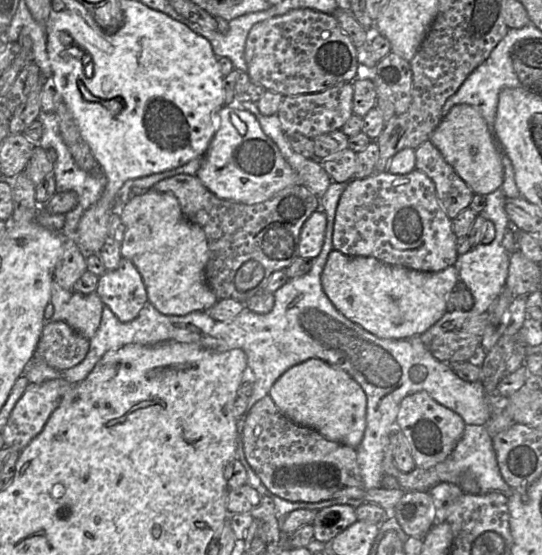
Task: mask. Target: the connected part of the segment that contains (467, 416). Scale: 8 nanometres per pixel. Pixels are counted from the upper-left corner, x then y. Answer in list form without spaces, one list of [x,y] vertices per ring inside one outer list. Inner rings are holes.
[[[237,96],[229,105],[244,109],[258,120],[262,131],[277,146],[282,157],[297,174],[301,185],[307,187],[324,207],[326,231],[324,244],[319,255],[313,259],[308,273],[289,279],[274,293],[274,306],[265,314],[258,314],[244,308],[231,320],[213,319],[206,311],[194,311],[184,316],[164,315],[150,302],[147,302],[139,315],[132,321],[123,323],[104,304],[99,329],[89,339],[90,347],[84,360],[78,365],[58,371],[51,368],[40,357],[34,356],[25,367],[29,383],[43,383],[53,379],[64,379],[69,384],[84,380],[94,369],[103,355],[128,344],[154,345],[165,340],[197,344],[207,350],[223,352],[241,349],[247,357],[247,365],[254,375],[253,392],[247,401],[246,410],[251,411],[257,401],[268,395],[273,384],[288,369],[308,359],[321,359],[331,366],[348,373],[363,389],[367,398],[366,427],[363,438],[356,448],[357,461],[366,489],[382,487],[385,473],[382,467],[386,439],[394,431],[401,401],[408,395],[426,391],[437,403],[454,411],[466,424],[461,439],[451,454],[435,465],[440,482],[458,485],[459,478],[471,474],[478,482],[481,492],[505,492],[512,490],[503,479],[496,460],[492,438],[484,424],[498,407],[506,407],[507,399],[499,395],[488,396],[480,381],[466,382],[460,379],[450,364],[437,360],[430,352],[432,339],[444,332],[458,329],[466,320],[487,312],[505,287],[510,263],[510,254],[502,246],[506,230],[512,226],[505,211],[507,197],[502,190],[485,196],[483,215],[495,226],[495,238],[489,244],[479,244],[465,254],[459,255],[456,262],[460,282],[470,291],[473,307],[468,310],[446,312],[426,332],[405,339],[379,338],[342,315],[325,294],[321,284],[321,274],[330,252],[333,250],[332,235],[336,208],[348,182],[333,182],[322,167],[323,160],[306,159],[291,147],[288,136],[282,130],[276,114],[263,115],[256,103]]]

